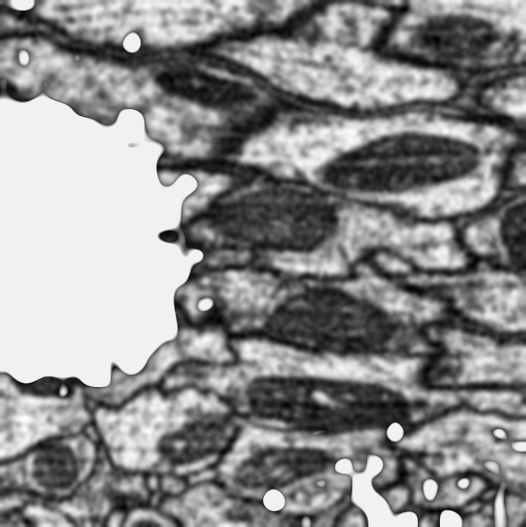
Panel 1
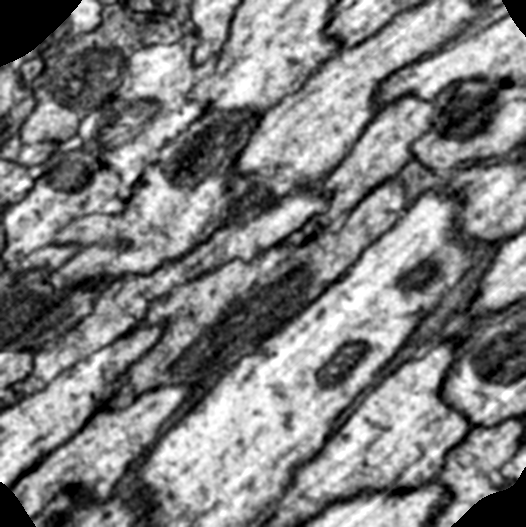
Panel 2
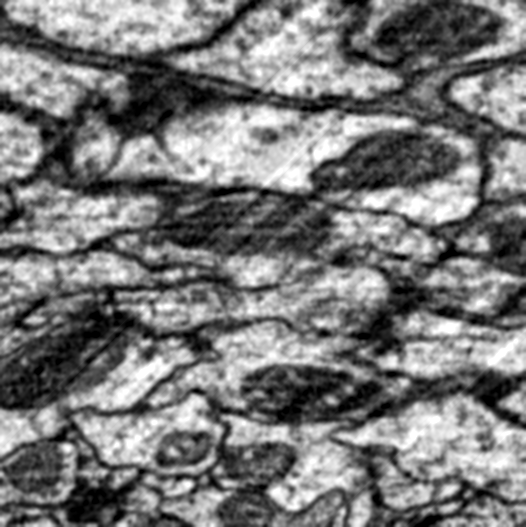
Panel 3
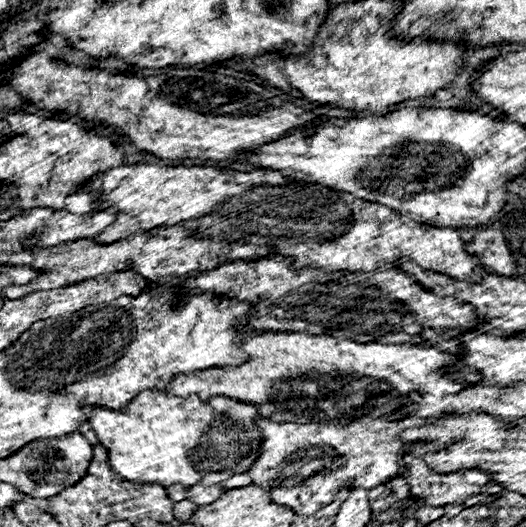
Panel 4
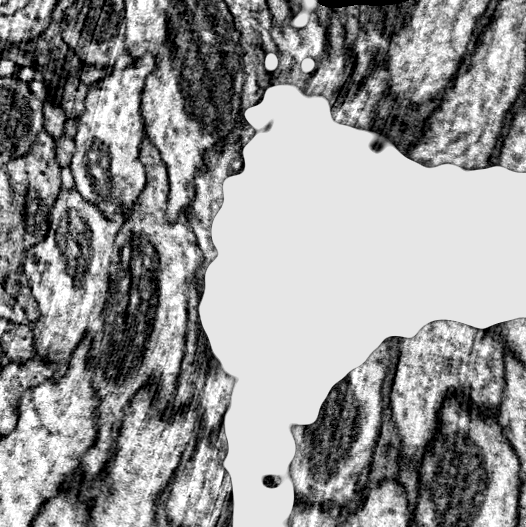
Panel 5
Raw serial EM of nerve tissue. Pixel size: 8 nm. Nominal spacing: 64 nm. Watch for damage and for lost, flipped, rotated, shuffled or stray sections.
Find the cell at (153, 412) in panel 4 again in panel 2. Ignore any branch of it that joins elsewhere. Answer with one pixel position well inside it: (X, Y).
(75, 184)

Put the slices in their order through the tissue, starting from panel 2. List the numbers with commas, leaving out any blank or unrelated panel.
2, 3, 5, 1, 4

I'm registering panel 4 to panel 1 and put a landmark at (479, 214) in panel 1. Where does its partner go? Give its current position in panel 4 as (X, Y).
(476, 227)

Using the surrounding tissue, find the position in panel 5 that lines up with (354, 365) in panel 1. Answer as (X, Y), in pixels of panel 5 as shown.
(168, 349)

